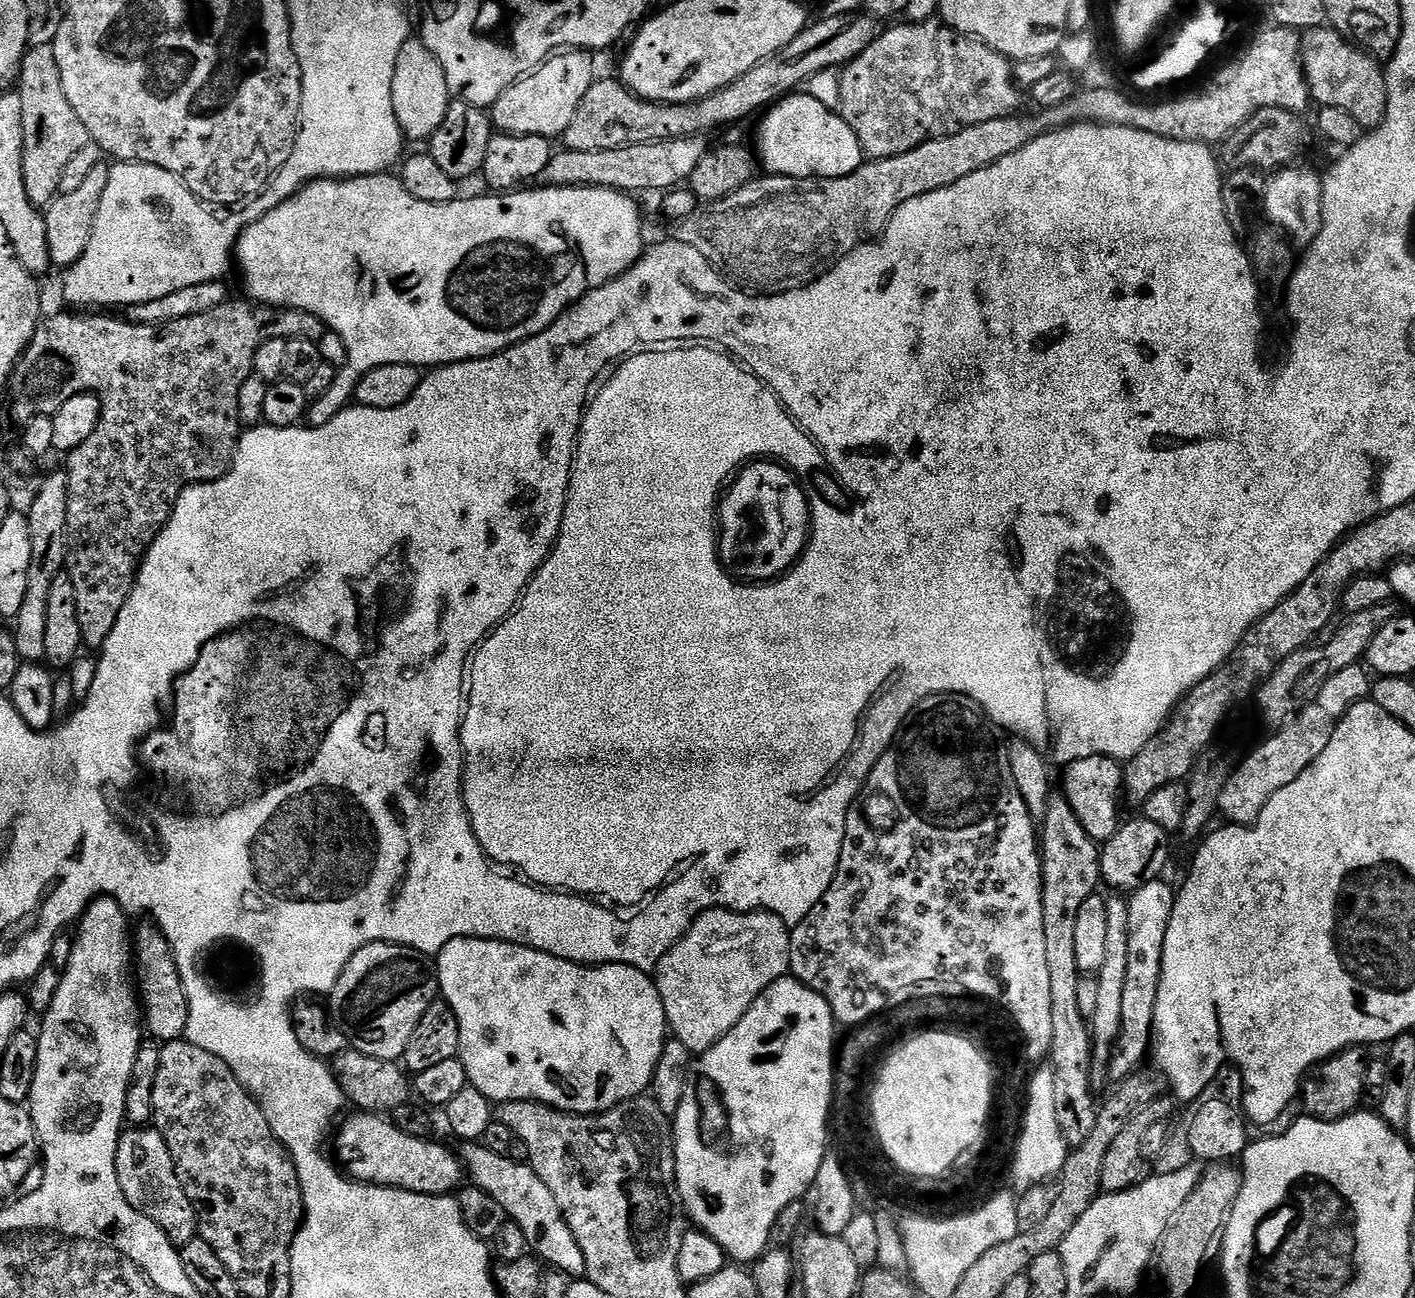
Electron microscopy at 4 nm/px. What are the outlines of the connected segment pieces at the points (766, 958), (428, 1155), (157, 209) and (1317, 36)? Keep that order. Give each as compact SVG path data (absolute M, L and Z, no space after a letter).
M711 908L701 912L688 933L656 964L656 989L666 1010L671 1035L693 1054L710 1050L754 1006L754 1002L774 982L785 979L790 972L789 925L772 912L731 912L725 908Z
M357 1111L355 1114L356 1116L352 1116L349 1118L348 1121L345 1119L343 1121L344 1126L341 1128L339 1127L338 1135L335 1137L336 1144L340 1147L340 1160L338 1156L338 1164L341 1169L351 1179L361 1183L361 1184L376 1184L379 1188L397 1188L398 1190L406 1190L407 1192L413 1192L414 1194L426 1194L427 1196L446 1196L452 1193L455 1193L457 1189L461 1187L462 1181L465 1179L466 1173L464 1171L463 1163L457 1155L455 1151L451 1152L450 1149L447 1148L444 1144L435 1144L435 1139L429 1138L427 1140L419 1140L418 1138L410 1138L410 1134L402 1134L402 1130L398 1130L398 1126L394 1126L392 1124L391 1119L385 1118L383 1115L380 1114L369 1114L366 1112Z
M116 162L108 169L110 182L106 182L106 194L102 194L102 202L98 206L98 214L94 222L94 230L90 234L90 242L78 258L78 262L63 273L64 300L68 304L145 304L154 302L154 298L163 298L165 294L174 294L174 290L183 290L186 286L198 286L198 282L210 282L227 277L228 267L233 267L236 241L240 239L242 223L236 216L228 216L221 222L215 216L213 209L203 203L183 184L177 176L170 174L170 170L162 170L158 166L149 164L129 164Z
M1329 26L1301 35L1300 58L1308 80L1308 95L1315 103L1317 100L1320 108L1338 106L1338 110L1346 110L1365 130L1374 129L1384 121L1388 77L1379 59Z

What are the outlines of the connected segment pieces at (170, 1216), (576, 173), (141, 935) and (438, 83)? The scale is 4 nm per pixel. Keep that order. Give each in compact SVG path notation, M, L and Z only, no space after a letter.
M136 1126L128 1131L121 1135L116 1155L118 1182L122 1186L122 1194L126 1194L126 1202L150 1218L150 1222L160 1227L173 1244L183 1246L197 1239L196 1211L190 1198L186 1198L186 1190L182 1190L174 1158L162 1134L152 1126Z
M683 136L649 144L624 144L614 150L570 150L564 148L550 158L539 183L550 188L612 188L615 192L657 192L681 187L691 181L694 166L710 150L708 136Z
M151 922L144 923L134 932L134 979L142 1005L143 1027L156 1042L185 1039L188 1031L188 999L172 947L160 928Z
M409 38L402 50L398 50L398 62L394 62L392 101L394 118L398 118L398 126L409 141L431 141L438 126L442 126L442 118L446 118L450 103L446 74L438 58L434 58L434 54L430 54L428 47L418 38Z

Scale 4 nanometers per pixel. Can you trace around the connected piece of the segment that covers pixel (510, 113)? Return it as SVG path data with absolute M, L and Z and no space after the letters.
M560 50L549 55L533 72L515 80L490 105L493 129L506 136L563 137L582 98L586 98L586 90L598 79L596 64L588 56L591 55L584 50Z

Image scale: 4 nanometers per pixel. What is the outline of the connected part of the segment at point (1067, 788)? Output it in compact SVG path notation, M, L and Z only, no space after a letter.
M1084 756L1078 762L1067 765L1063 771L1062 795L1066 802L1070 802L1070 810L1078 814L1082 830L1086 830L1086 834L1097 842L1114 838L1122 823L1120 804L1124 791L1124 770L1121 761L1110 756Z

